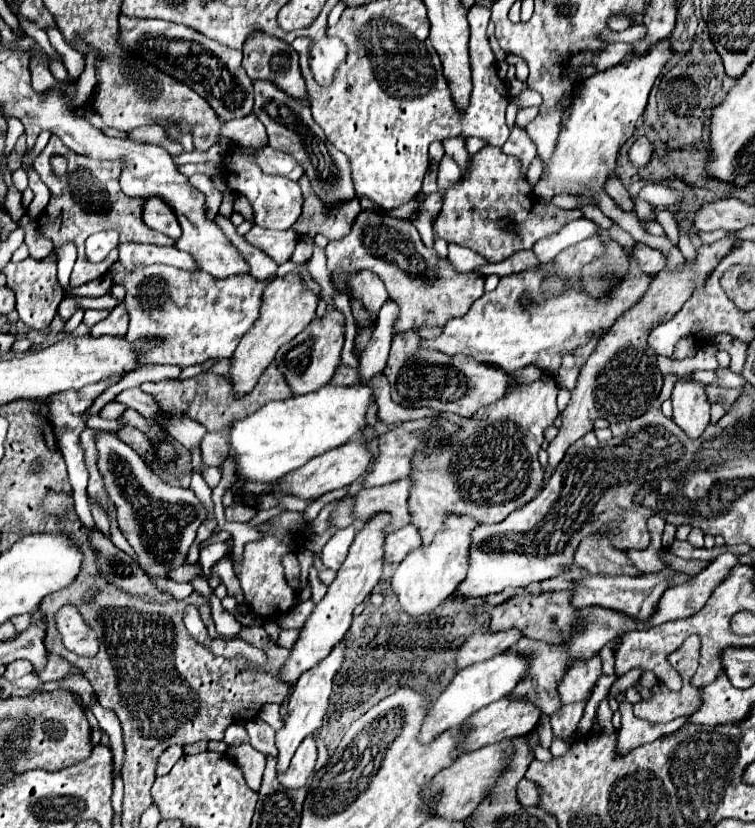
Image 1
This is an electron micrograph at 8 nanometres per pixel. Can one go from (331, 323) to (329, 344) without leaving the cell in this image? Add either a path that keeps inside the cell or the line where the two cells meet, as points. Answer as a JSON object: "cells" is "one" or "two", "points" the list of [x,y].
{"cells":"one","points":[[326,334]]}

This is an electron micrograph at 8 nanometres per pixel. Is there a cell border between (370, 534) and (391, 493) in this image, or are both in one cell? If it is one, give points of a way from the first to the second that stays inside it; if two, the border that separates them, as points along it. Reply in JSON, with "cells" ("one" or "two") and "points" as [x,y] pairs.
{"cells":"two","points":[[357,529],[362,528],[362,526],[371,517],[375,516],[375,513],[389,512],[392,515],[392,521],[391,524],[386,528],[388,534]]}

